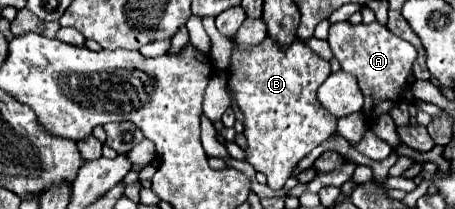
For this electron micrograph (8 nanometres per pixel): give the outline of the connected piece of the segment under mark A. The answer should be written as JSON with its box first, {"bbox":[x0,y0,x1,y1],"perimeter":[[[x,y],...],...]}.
{"bbox":[328,20,418,118],"perimeter":[[[344,20],[330,24],[328,44],[342,70],[358,78],[360,90],[364,94],[362,114],[366,118],[378,118],[382,114],[388,114],[400,102],[402,90],[408,86],[408,80],[412,76],[412,64],[418,54],[410,42],[392,34],[386,24],[350,24],[348,20]]]}

